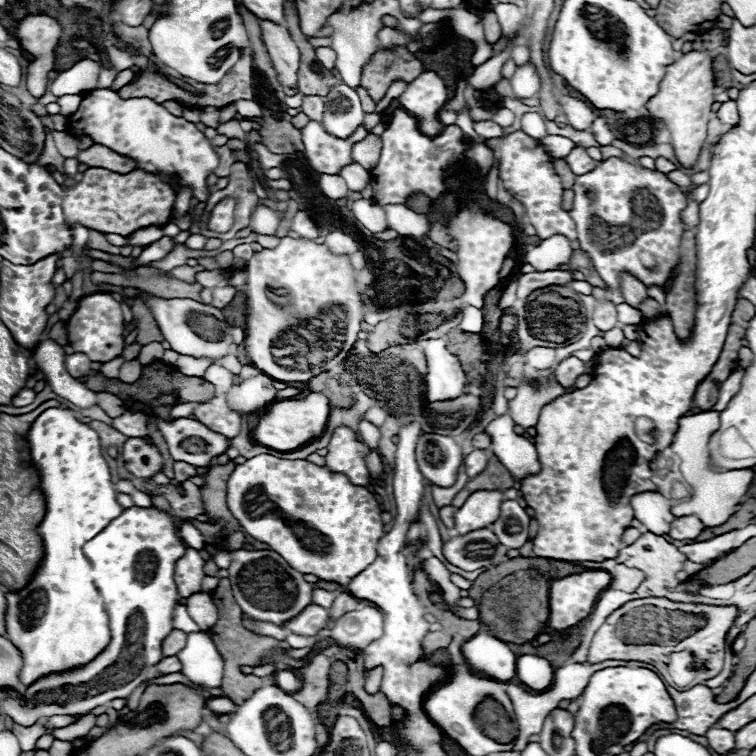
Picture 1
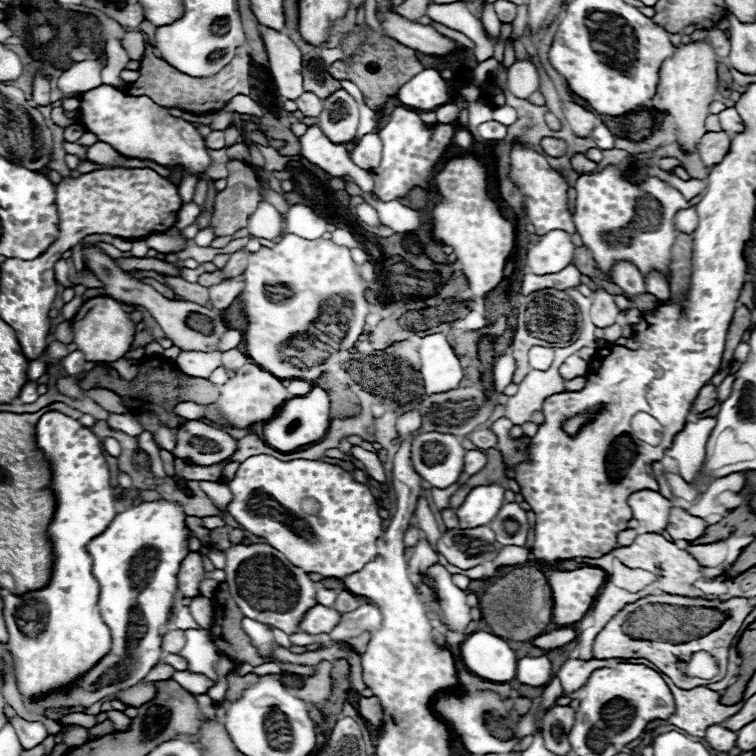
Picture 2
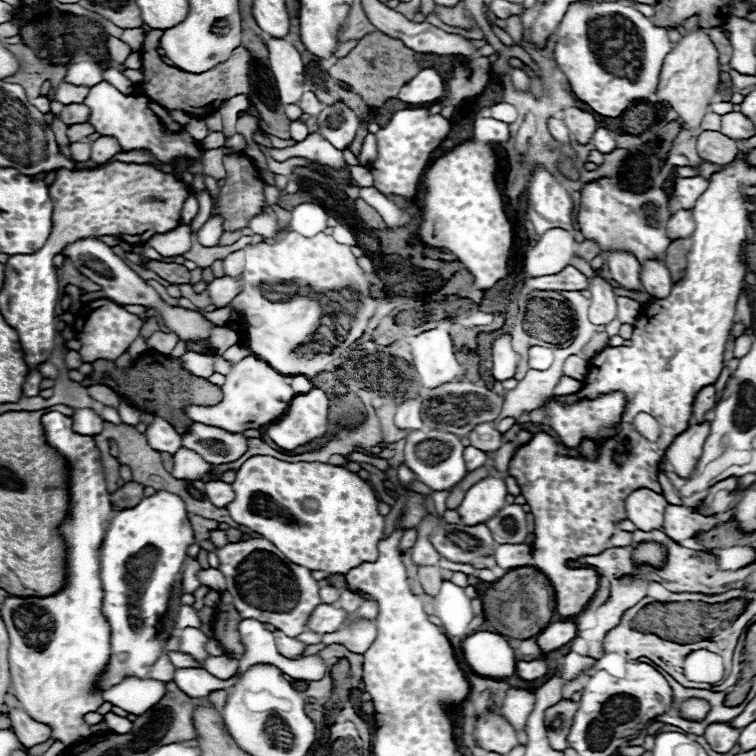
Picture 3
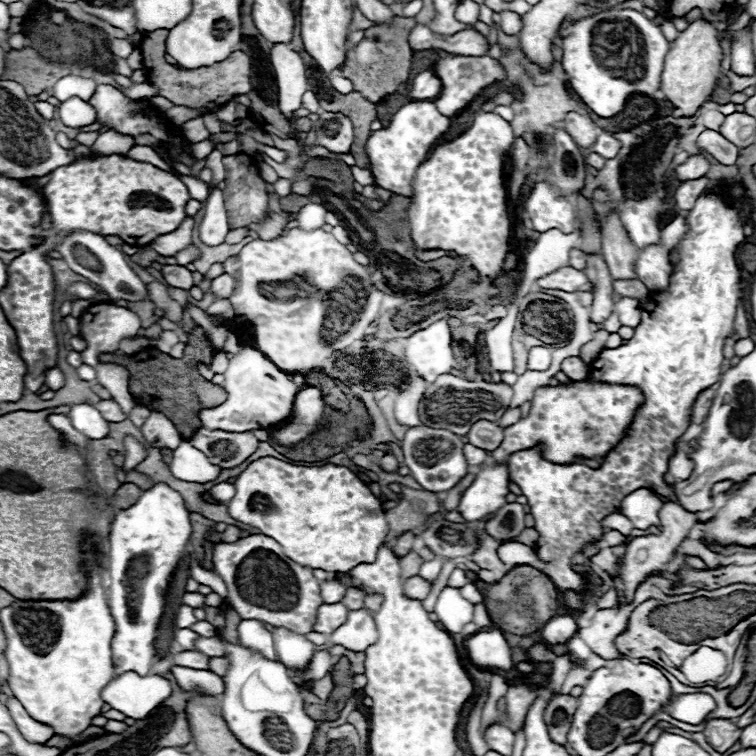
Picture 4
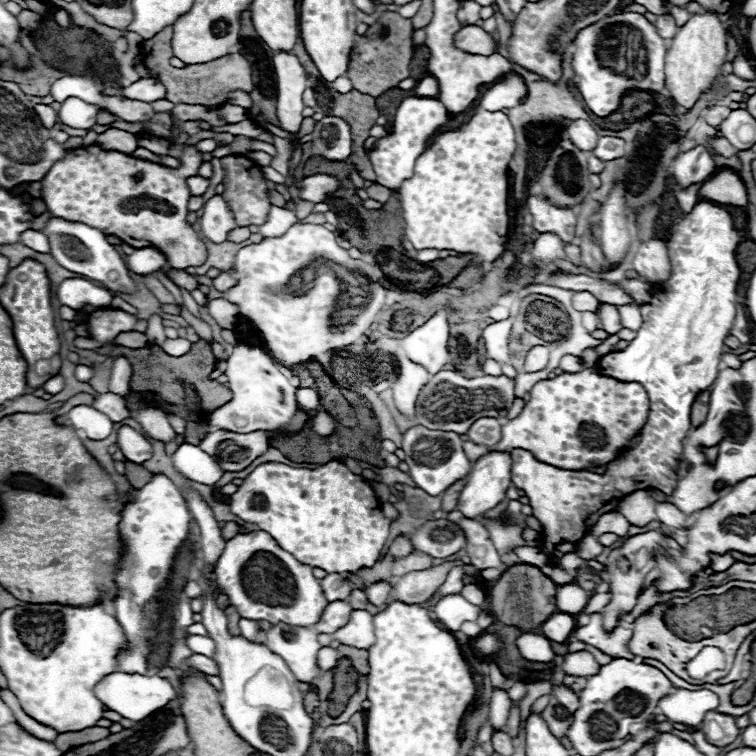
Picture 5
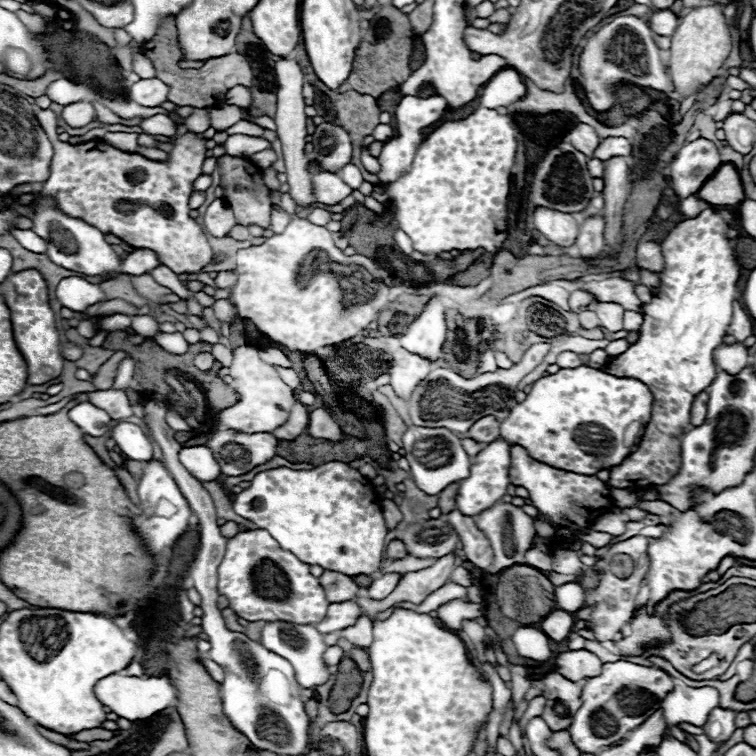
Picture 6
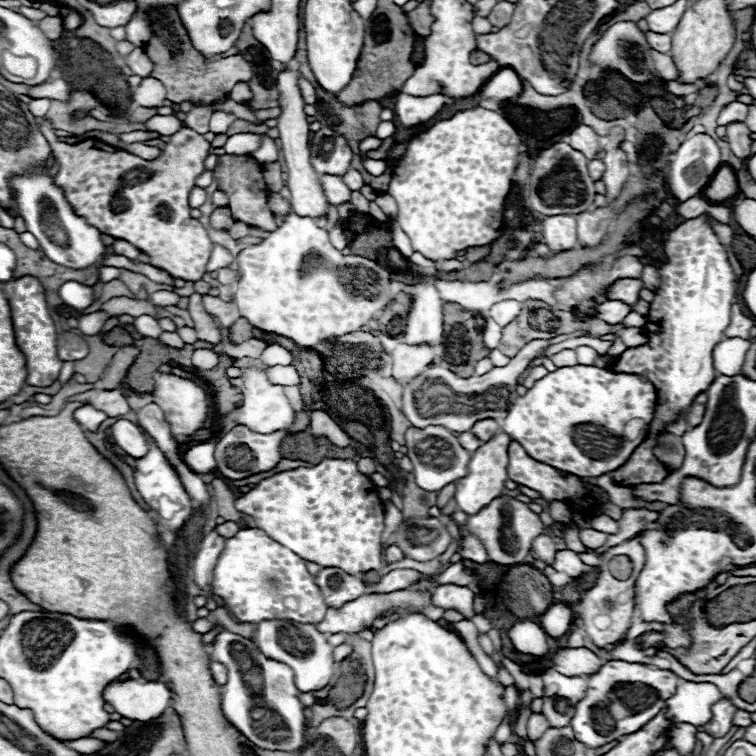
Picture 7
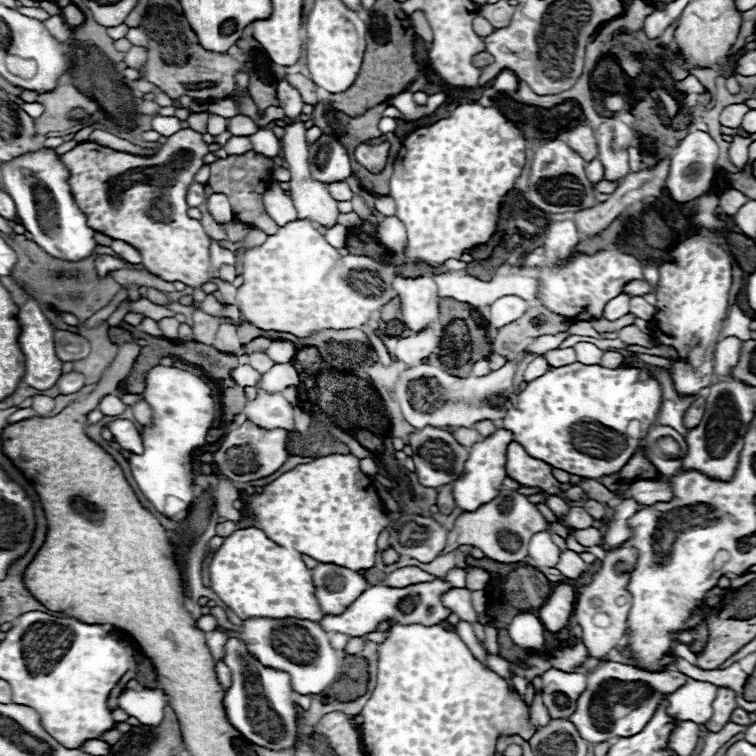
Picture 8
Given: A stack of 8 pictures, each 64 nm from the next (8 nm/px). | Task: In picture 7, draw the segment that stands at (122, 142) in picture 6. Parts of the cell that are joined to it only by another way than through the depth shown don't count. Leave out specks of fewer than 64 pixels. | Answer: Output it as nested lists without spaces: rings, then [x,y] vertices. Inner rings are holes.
[[[138,130],[138,132],[130,132],[130,134],[120,134],[118,138],[122,142],[126,142],[126,144],[132,144],[132,142],[146,142],[152,140],[152,138],[158,138],[158,136],[160,136],[158,132],[142,132],[142,130]]]

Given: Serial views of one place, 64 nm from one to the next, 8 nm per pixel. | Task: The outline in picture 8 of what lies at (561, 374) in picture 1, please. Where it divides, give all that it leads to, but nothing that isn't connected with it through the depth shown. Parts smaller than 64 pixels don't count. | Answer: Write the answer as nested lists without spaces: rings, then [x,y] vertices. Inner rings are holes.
[[[554,348],[546,352],[546,360],[550,366],[566,366],[576,360],[574,348]]]

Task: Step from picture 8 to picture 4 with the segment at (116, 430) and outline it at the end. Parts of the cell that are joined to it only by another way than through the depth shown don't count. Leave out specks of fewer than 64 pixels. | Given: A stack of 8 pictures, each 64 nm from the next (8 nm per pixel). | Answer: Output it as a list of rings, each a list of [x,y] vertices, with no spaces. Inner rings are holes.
[[[132,436],[124,438],[124,448],[126,448],[126,462],[124,462],[124,470],[132,470],[136,464],[140,464],[140,460],[144,460],[144,456],[148,456],[148,450]]]

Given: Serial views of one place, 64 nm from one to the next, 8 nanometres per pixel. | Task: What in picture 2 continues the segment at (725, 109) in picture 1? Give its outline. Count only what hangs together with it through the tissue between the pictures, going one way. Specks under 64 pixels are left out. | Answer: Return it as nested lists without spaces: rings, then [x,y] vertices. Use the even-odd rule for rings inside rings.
[[[726,108],[726,110],[720,112],[718,116],[720,116],[720,124],[722,124],[722,130],[724,130],[724,132],[730,132],[730,134],[744,132],[744,120],[742,120],[740,114],[736,112],[736,108]]]

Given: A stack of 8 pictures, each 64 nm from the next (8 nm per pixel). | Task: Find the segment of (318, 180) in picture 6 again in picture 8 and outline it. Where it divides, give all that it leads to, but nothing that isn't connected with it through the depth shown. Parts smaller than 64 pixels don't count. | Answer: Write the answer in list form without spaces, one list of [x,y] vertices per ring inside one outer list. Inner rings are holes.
[[[334,182],[334,184],[328,184],[328,190],[330,190],[330,196],[338,202],[344,202],[344,200],[352,200],[354,198],[354,192],[350,190],[350,186],[346,182]]]

